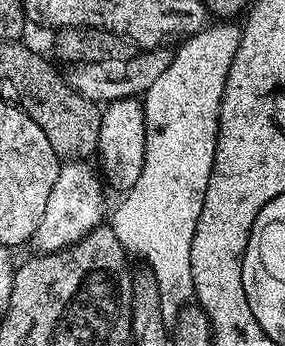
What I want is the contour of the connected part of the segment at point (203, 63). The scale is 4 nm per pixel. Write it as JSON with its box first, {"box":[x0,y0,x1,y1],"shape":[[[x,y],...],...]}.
{"box":[110,21,244,317],"shape":[[[218,21],[213,25],[204,28],[196,35],[185,38],[179,44],[180,48],[175,48],[172,64],[166,69],[166,73],[162,73],[162,77],[158,77],[158,81],[154,81],[154,85],[150,85],[150,89],[145,91],[142,96],[142,106],[144,108],[144,128],[146,129],[146,153],[144,154],[144,164],[142,165],[142,177],[138,177],[138,182],[134,185],[134,189],[123,192],[120,204],[116,207],[112,219],[110,215],[110,226],[114,229],[114,233],[118,237],[118,241],[123,245],[129,256],[145,259],[148,267],[152,270],[154,286],[160,292],[160,301],[163,304],[165,316],[172,317],[177,314],[176,307],[183,308],[187,299],[193,298],[192,274],[190,273],[190,245],[194,241],[194,229],[198,225],[198,217],[202,213],[202,205],[206,197],[206,189],[210,185],[210,173],[214,165],[214,153],[216,152],[216,138],[220,132],[220,106],[222,105],[222,97],[226,89],[226,77],[230,73],[230,65],[233,57],[238,53],[238,47],[244,36],[243,30],[232,21]]]}

